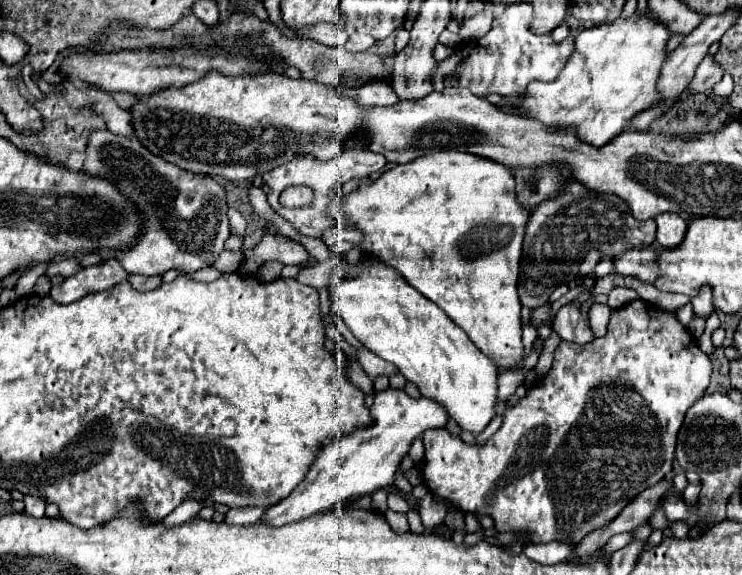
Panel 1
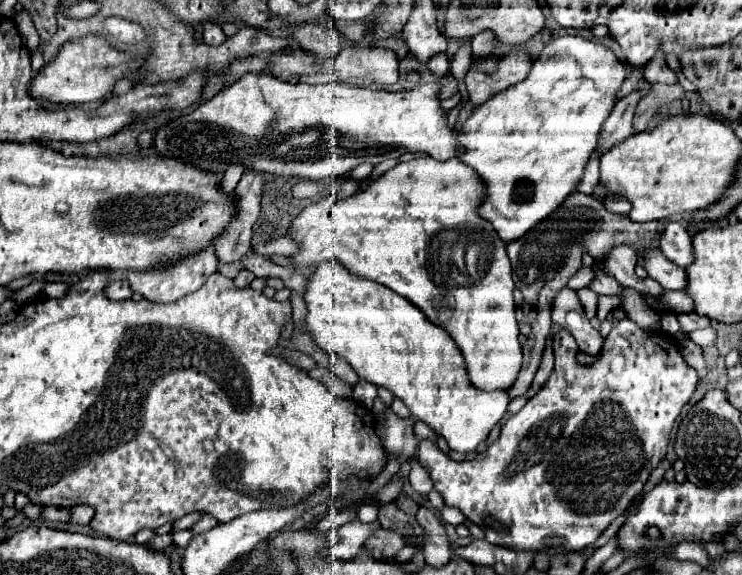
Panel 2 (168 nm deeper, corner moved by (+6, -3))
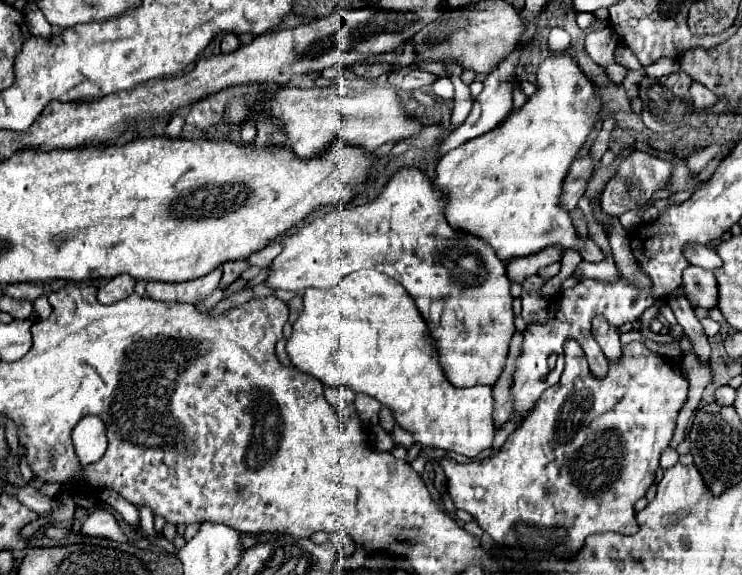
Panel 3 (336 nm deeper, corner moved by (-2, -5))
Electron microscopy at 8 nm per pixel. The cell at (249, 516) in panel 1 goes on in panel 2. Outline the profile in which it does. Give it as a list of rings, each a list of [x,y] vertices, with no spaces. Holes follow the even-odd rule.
[[[205,514],[205,516],[203,516],[203,518],[199,520],[199,522],[195,522],[195,524],[193,524],[193,528],[191,528],[191,530],[193,530],[195,534],[199,534],[199,532],[207,532],[207,530],[211,530],[211,528],[215,528],[217,524],[219,524],[219,522],[217,522],[217,520],[213,518],[213,516],[209,516],[209,514]]]

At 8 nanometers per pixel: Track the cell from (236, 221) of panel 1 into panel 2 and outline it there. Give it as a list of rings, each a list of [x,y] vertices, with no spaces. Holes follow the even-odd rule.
[[[231,164],[221,180],[222,191],[224,193],[233,191],[241,179],[243,172],[244,168],[241,164]]]

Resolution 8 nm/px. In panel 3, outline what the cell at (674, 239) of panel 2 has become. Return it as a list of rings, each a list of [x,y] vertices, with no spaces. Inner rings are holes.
[[[697,246],[697,248],[689,248],[689,252],[685,252],[685,256],[689,256],[689,262],[695,266],[701,266],[705,270],[717,270],[723,266],[719,254],[715,252],[715,248],[711,246]]]

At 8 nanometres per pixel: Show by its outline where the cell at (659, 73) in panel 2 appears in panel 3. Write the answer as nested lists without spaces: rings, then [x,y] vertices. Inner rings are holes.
[[[694,82],[691,85],[691,98],[693,98],[693,104],[699,112],[711,110],[717,104],[717,96],[699,82]]]

